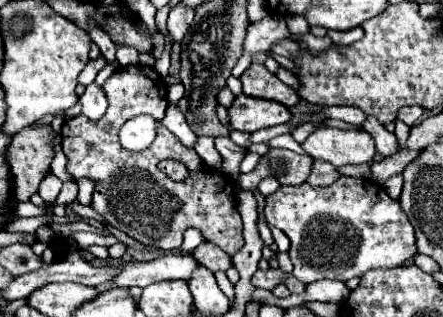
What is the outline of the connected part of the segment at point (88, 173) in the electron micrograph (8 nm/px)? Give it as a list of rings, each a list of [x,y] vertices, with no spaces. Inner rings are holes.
[[[146,65],[120,67],[106,83],[104,93],[108,97],[108,111],[102,119],[90,121],[82,115],[68,119],[62,125],[62,147],[68,157],[68,173],[74,181],[94,181],[92,209],[102,215],[112,227],[124,231],[132,239],[152,245],[164,251],[178,249],[184,239],[184,231],[194,227],[202,233],[204,241],[218,245],[230,257],[244,247],[242,217],[236,209],[236,181],[222,171],[208,169],[194,149],[184,149],[168,129],[158,129],[154,143],[140,151],[126,151],[118,141],[120,127],[140,115],[148,113],[154,119],[162,119],[166,111],[166,87],[164,79]],[[162,159],[178,159],[192,169],[184,181],[172,181],[158,169]]]

